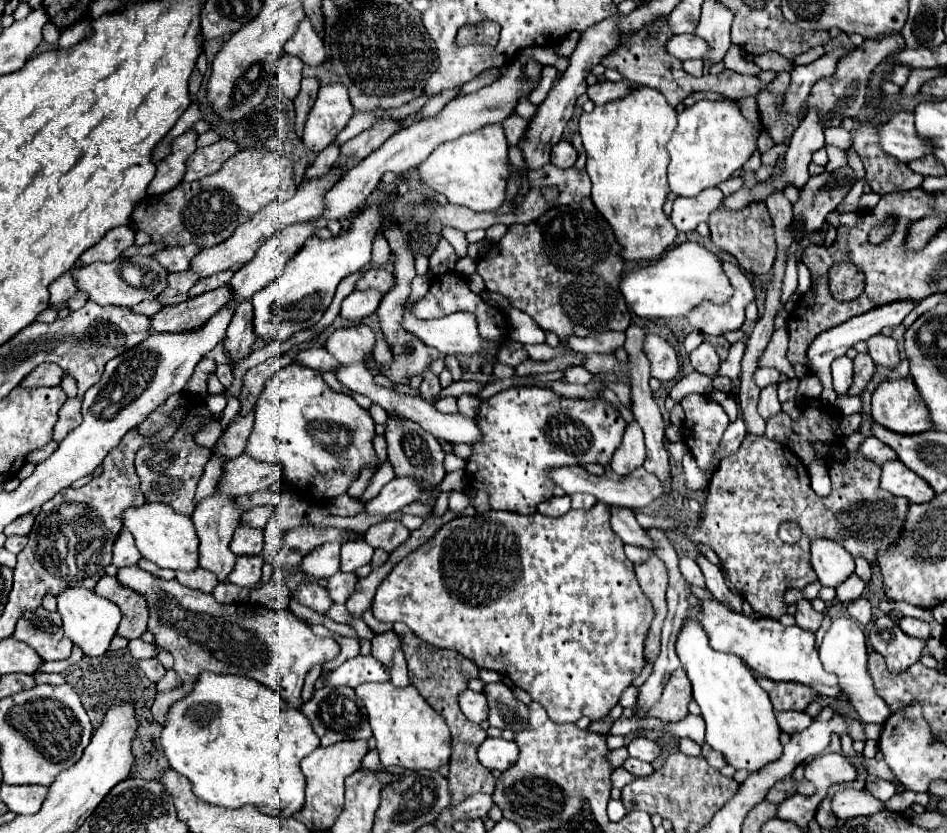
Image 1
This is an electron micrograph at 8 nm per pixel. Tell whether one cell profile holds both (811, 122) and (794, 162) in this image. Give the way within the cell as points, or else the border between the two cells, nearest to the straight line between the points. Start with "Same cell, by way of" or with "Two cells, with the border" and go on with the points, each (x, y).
Same cell, by way of (804, 144), (792, 160)

